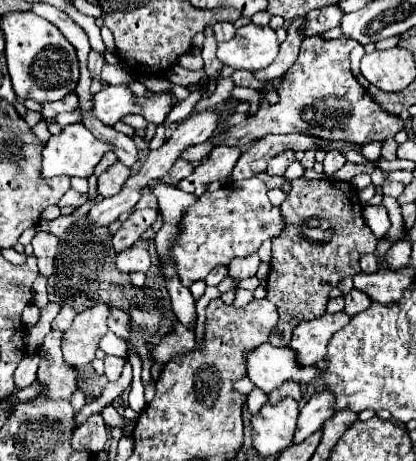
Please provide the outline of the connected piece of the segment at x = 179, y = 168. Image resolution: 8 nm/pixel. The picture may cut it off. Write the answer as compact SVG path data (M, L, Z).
M178 158L176 162L174 162L174 168L162 178L162 182L168 182L168 184L178 184L182 178L186 178L190 172L194 170L194 166L190 164L190 162L186 162L186 160L182 160L182 158Z

